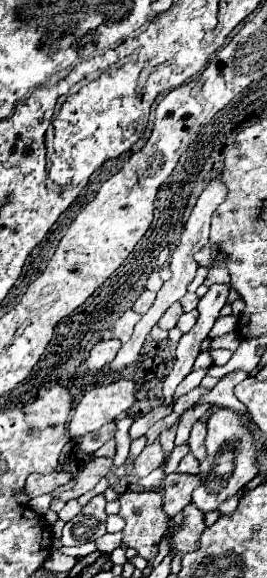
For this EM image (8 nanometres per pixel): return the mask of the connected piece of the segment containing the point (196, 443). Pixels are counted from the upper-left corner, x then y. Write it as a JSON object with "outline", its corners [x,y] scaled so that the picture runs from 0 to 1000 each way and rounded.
{"outline":[[[734,728],[727,739],[719,739],[719,749],[712,749],[712,760],[704,760],[704,770],[712,770],[712,780],[727,784],[727,791],[742,798],[764,798],[772,794],[772,770],[764,770],[764,760],[772,760],[772,735],[757,728]]]}

